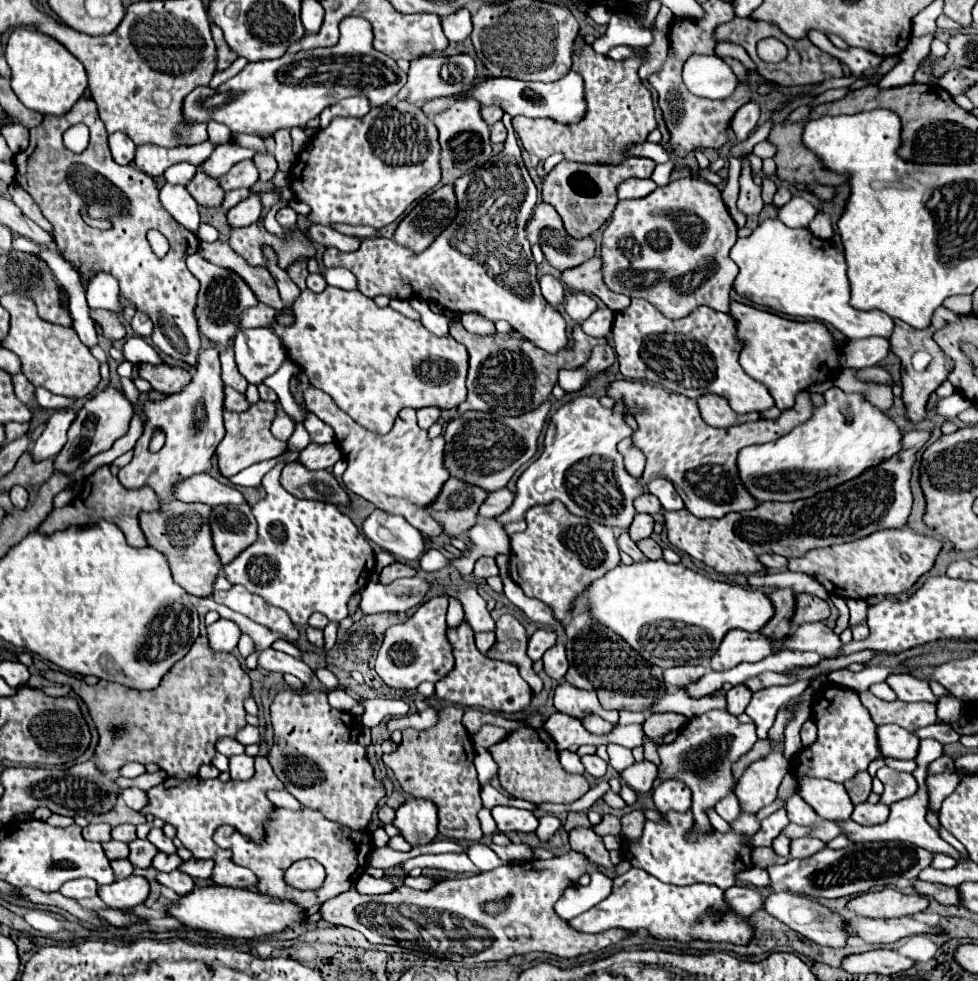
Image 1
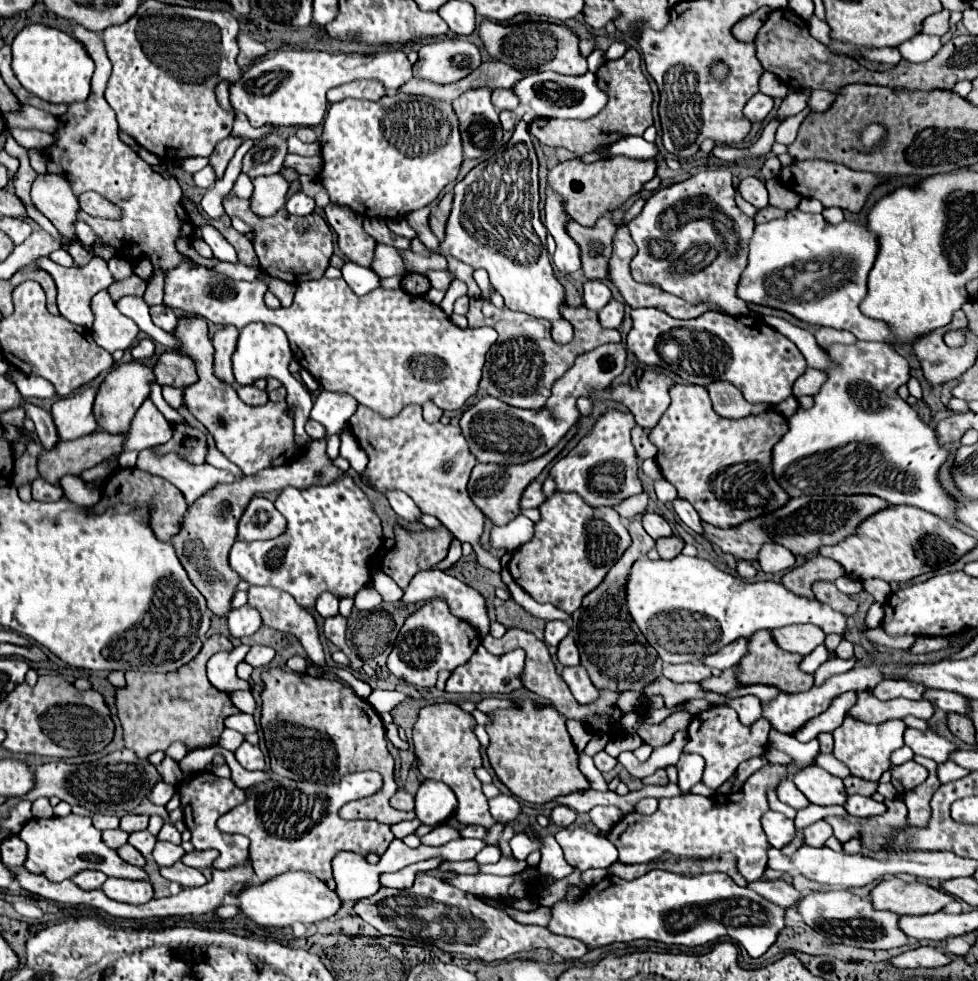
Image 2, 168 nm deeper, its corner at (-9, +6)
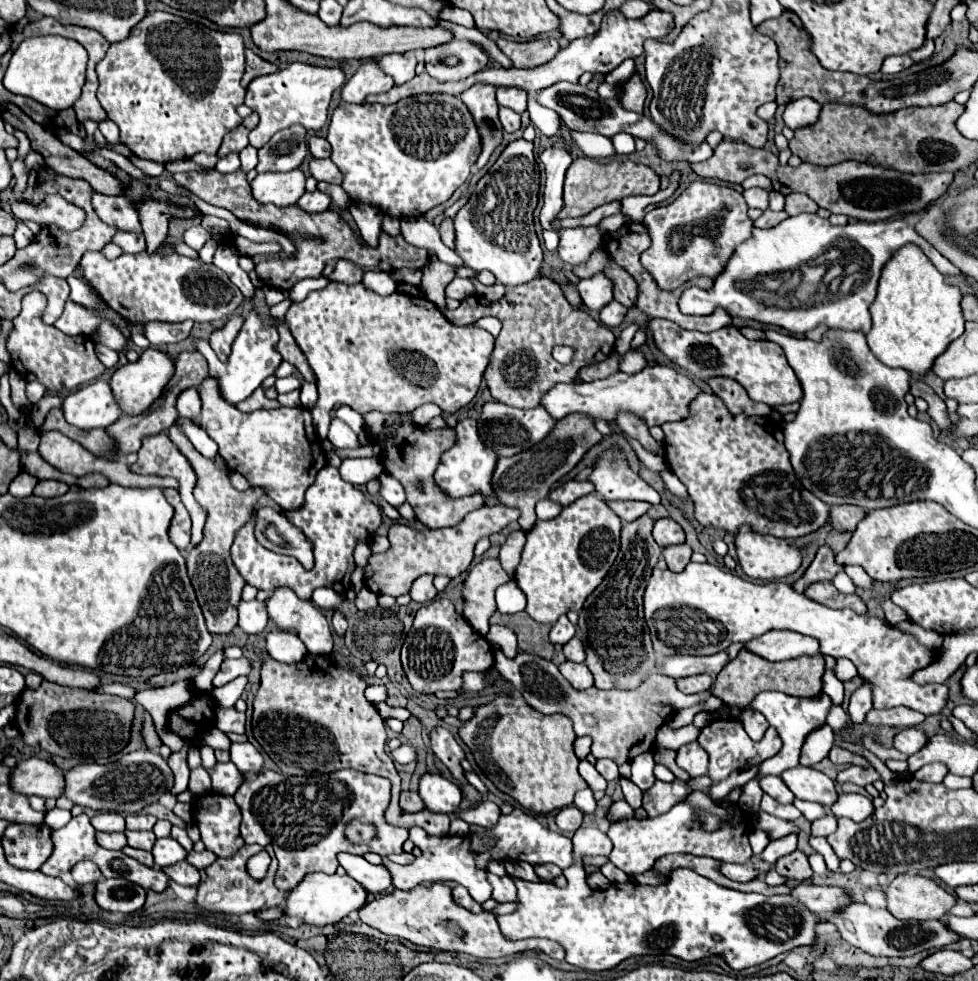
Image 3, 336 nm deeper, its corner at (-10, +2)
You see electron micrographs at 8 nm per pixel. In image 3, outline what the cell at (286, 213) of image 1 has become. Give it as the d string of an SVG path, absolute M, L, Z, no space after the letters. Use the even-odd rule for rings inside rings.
M316 190L316 192L306 192L306 194L296 202L296 206L302 208L304 212L312 212L312 214L324 212L324 210L328 210L328 206L330 206L330 196L328 196L328 194L322 194L320 190Z

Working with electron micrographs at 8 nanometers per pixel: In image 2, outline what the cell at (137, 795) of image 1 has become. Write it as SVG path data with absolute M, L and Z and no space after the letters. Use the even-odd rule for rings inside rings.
M157 782L155 784L155 788L153 788L153 792L151 792L151 802L153 804L167 804L169 800L171 800L171 796L175 794L175 786L171 786L171 784L167 784L167 782Z

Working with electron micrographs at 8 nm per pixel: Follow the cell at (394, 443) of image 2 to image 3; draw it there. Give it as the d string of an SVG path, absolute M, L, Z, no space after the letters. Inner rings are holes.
M366 412L362 418L364 418L364 430L366 430L370 442L380 446L380 460L382 460L384 472L388 472L390 476L394 476L396 480L400 480L404 484L408 504L414 508L416 518L424 526L428 526L428 528L456 526L456 524L460 524L460 520L464 520L464 516L468 512L484 506L484 496L464 496L460 500L452 500L452 496L448 496L446 492L440 492L440 488L436 488L436 482L432 480L442 452L452 448L452 444L456 444L454 428L428 430L424 426L414 424L410 418L410 412L406 412L406 414ZM398 418L402 420L402 424L398 426L396 434L392 434Z

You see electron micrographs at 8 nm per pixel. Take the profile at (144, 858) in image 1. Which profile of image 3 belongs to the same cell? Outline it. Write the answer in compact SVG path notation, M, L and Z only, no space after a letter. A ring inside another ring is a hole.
M126 830L124 834L128 838L128 846L140 848L140 850L150 850L154 840L156 840L154 832L130 832L130 830Z

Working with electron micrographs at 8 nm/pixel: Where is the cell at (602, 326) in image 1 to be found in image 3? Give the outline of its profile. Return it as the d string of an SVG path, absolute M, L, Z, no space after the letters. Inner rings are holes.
M612 300L610 304L606 304L606 306L600 310L600 320L602 320L602 324L608 326L608 328L620 326L622 320L624 320L624 316L626 316L626 308L624 308L620 302L616 302L616 300Z

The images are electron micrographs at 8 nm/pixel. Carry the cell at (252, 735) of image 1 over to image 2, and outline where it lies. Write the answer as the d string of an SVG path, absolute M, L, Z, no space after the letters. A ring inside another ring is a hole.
M233 714L233 716L227 716L225 720L225 726L227 728L233 728L241 734L249 734L249 732L255 732L255 720L251 714Z

